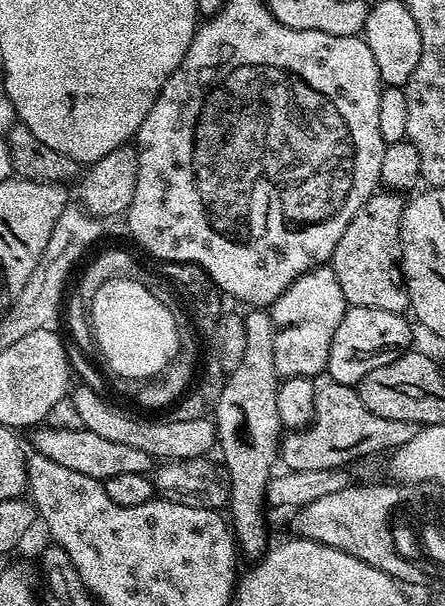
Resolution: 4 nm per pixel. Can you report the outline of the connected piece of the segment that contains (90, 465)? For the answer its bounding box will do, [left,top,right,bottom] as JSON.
[33,426,156,480]

